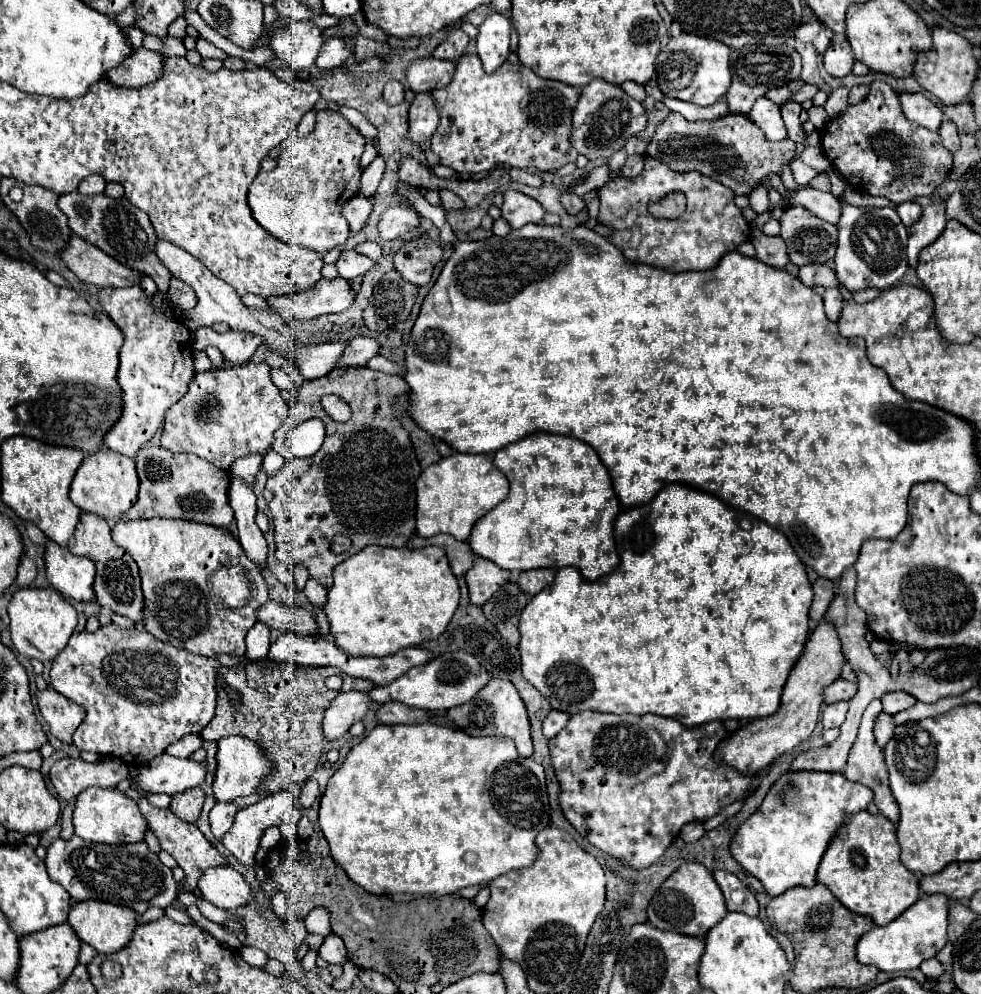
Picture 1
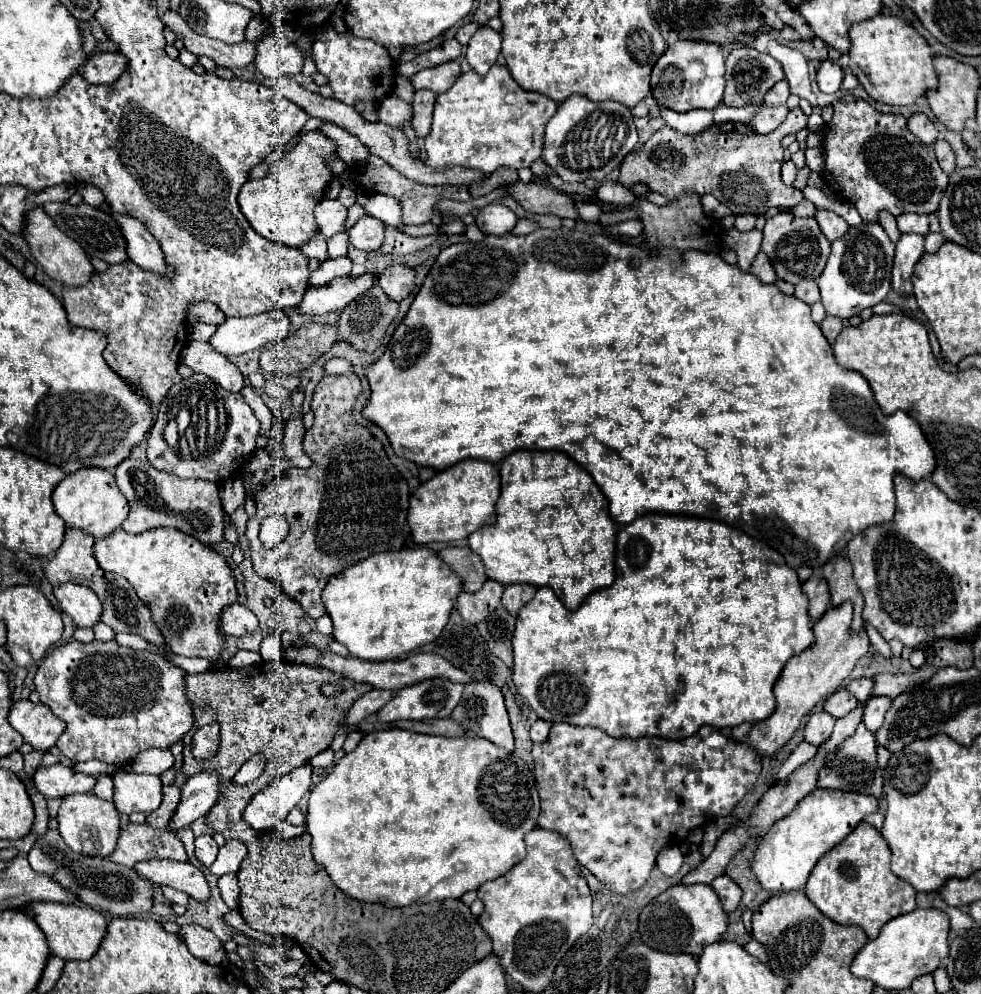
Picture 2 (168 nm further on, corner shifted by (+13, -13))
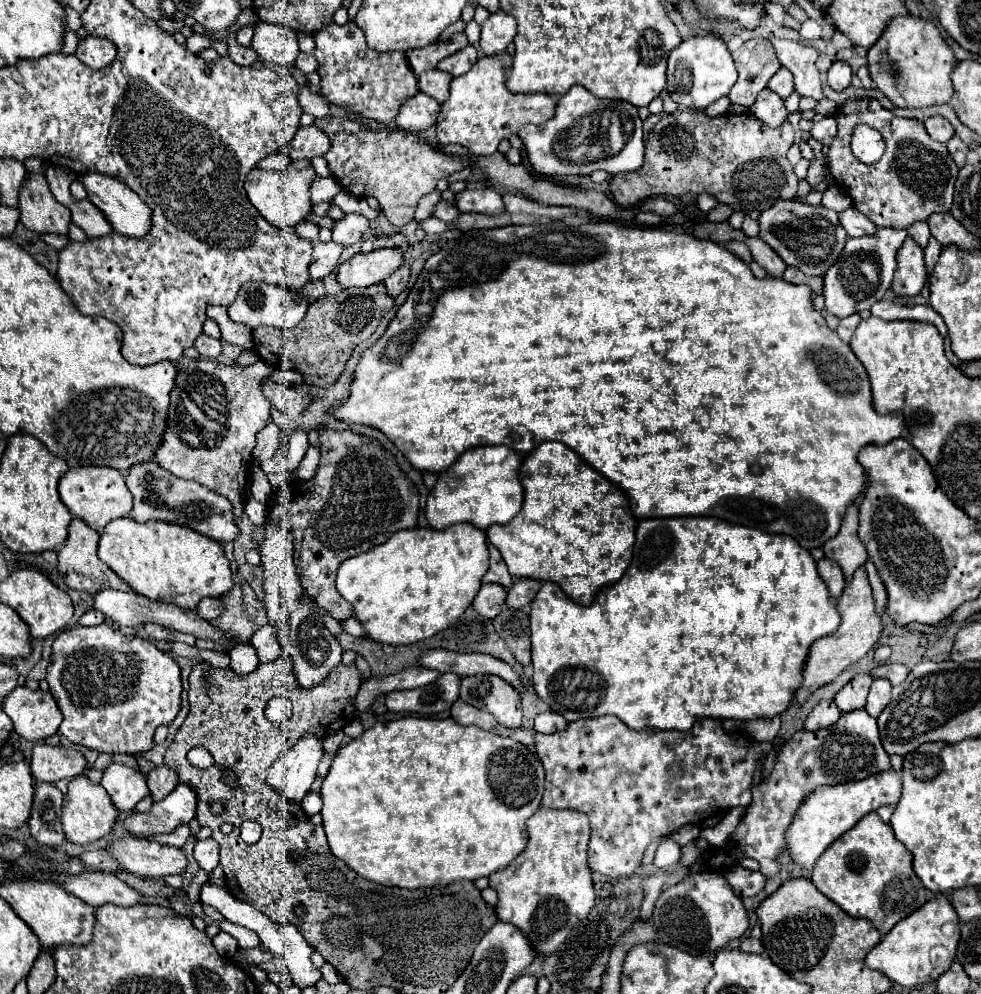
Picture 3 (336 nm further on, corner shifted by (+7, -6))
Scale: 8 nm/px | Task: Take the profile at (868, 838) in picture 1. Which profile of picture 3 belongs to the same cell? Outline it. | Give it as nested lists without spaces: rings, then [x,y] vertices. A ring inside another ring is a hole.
[[[878,813],[864,815],[862,821],[858,821],[848,833],[838,837],[816,861],[812,869],[812,883],[818,887],[820,893],[824,893],[828,899],[832,899],[836,905],[840,905],[848,915],[852,917],[864,917],[874,923],[874,927],[886,935],[900,919],[908,917],[916,909],[920,909],[926,903],[926,889],[912,871],[912,853],[900,845],[892,833],[892,827],[884,823]]]

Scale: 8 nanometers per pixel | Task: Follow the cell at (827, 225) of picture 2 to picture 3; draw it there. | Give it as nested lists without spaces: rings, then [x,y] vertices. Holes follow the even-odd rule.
[[[846,209],[840,213],[840,225],[844,225],[846,233],[850,237],[864,237],[864,235],[876,235],[876,225],[864,217],[860,211],[856,209]]]

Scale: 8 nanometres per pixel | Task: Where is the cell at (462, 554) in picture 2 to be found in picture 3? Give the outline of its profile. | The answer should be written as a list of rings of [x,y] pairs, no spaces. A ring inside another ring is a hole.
[[[488,545],[488,549],[490,549],[490,569],[488,569],[488,573],[484,575],[482,581],[484,583],[498,583],[498,585],[510,589],[514,579],[512,579],[512,575],[506,569],[506,563],[504,563],[500,551],[494,545]]]

